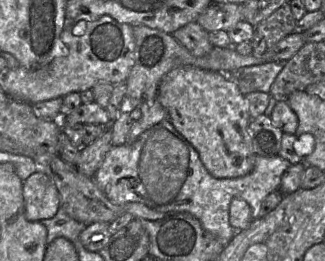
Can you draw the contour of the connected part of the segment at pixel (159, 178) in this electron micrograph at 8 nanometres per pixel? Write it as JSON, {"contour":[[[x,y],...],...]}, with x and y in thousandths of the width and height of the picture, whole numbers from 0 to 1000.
{"contour":[[[508,456],[440,506],[415,544],[345,559],[283,682],[326,755],[357,785],[434,778],[498,816],[578,812],[615,847],[637,889],[702,939],[729,893],[705,851],[711,766],[723,755],[751,762],[772,793],[778,843],[794,835],[806,774],[831,739],[862,728],[868,670],[892,632],[898,628],[858,590],[828,602],[785,598],[782,644],[766,667],[735,682],[662,682],[625,632],[606,575]]]}

